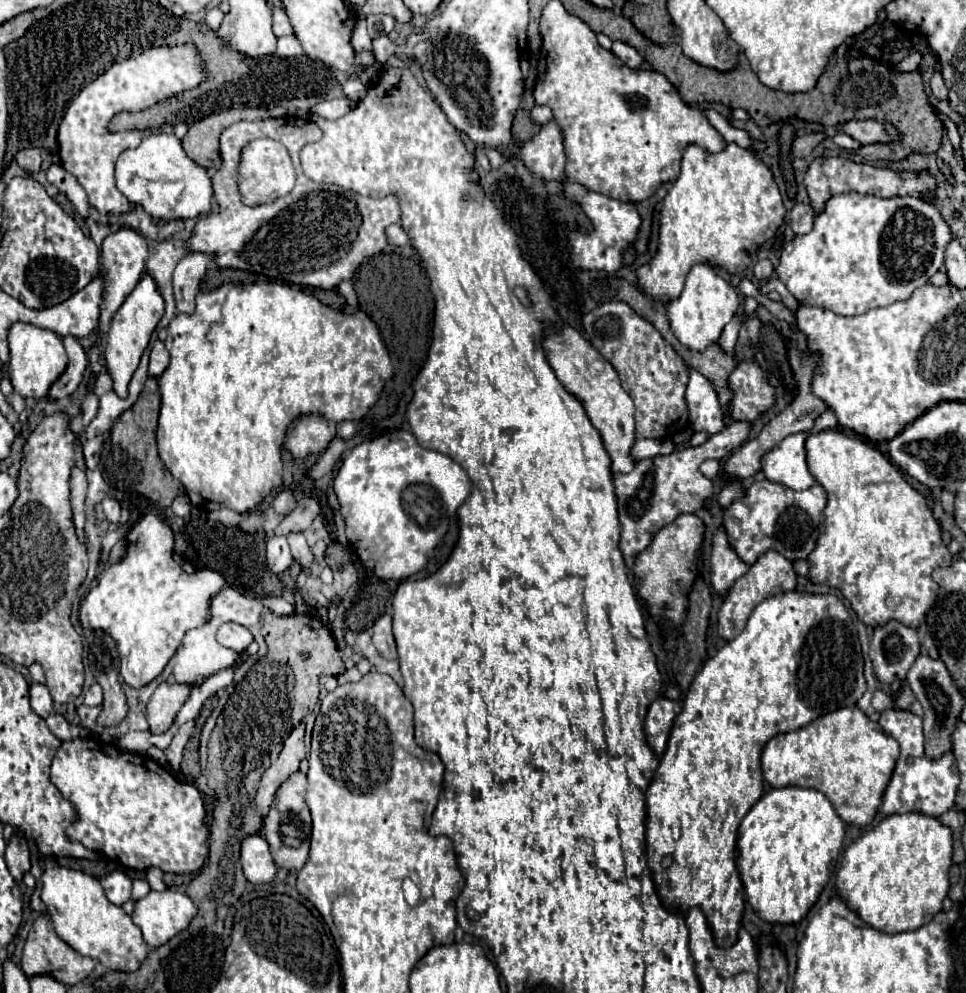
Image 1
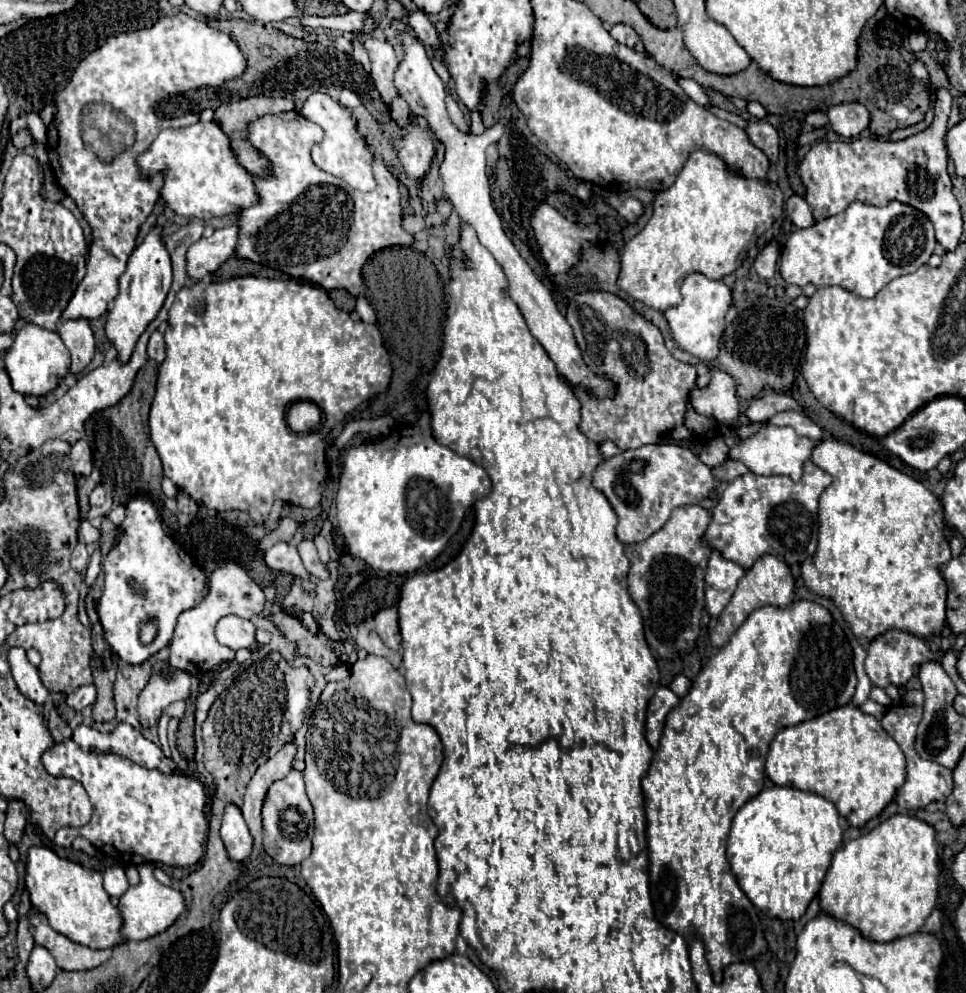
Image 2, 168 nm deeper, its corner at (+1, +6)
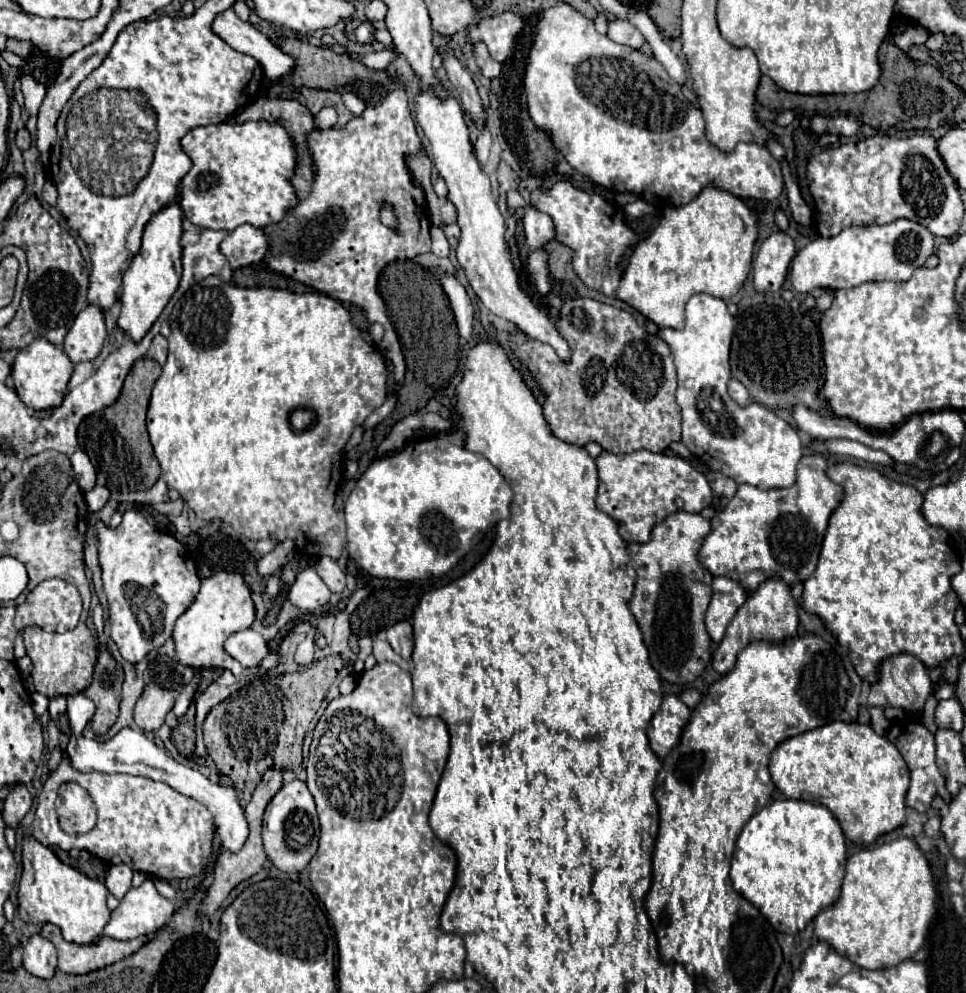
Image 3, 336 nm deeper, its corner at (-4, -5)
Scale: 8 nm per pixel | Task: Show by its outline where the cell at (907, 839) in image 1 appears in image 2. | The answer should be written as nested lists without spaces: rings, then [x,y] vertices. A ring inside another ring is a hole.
[[[894,815],[864,837],[842,845],[832,859],[818,899],[824,913],[852,925],[862,937],[876,943],[890,943],[920,931],[938,899],[938,853],[934,829],[914,815]]]

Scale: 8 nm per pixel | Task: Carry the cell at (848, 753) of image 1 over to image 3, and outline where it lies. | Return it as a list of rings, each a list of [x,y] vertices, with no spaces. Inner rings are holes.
[[[837,720],[837,722],[831,722],[831,724],[825,724],[821,728],[815,728],[815,730],[809,730],[809,732],[803,732],[799,736],[793,736],[793,738],[787,738],[785,742],[781,742],[775,752],[771,754],[771,764],[769,764],[769,770],[771,770],[771,778],[775,782],[775,786],[787,796],[787,798],[797,798],[797,800],[807,800],[807,802],[817,802],[817,804],[823,804],[825,808],[829,808],[835,818],[839,820],[845,836],[855,842],[855,844],[871,844],[877,836],[885,834],[885,832],[891,832],[895,830],[897,826],[901,826],[903,822],[906,822],[906,796],[907,790],[909,790],[909,768],[905,768],[905,760],[903,756],[897,752],[895,744],[889,742],[885,736],[877,734],[869,724],[859,724],[859,722],[843,722],[843,720]]]

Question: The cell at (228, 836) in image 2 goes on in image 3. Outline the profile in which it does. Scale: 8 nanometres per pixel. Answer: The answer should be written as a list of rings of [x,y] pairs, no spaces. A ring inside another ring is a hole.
[[[123,728],[121,732],[117,732],[107,742],[99,742],[99,740],[85,738],[85,736],[71,736],[65,752],[71,758],[73,768],[77,768],[79,772],[97,770],[97,772],[107,772],[107,774],[121,772],[121,774],[145,776],[145,778],[151,778],[151,780],[157,780],[157,782],[165,782],[171,788],[175,788],[177,792],[199,800],[213,814],[215,826],[217,826],[217,834],[221,838],[221,846],[227,852],[239,852],[243,848],[247,836],[249,836],[249,824],[245,820],[245,810],[239,806],[239,800],[237,800],[237,795],[233,792],[233,788],[223,788],[219,784],[213,784],[201,772],[179,764],[169,754],[165,754],[163,748],[159,748],[153,740],[149,740],[139,730]]]

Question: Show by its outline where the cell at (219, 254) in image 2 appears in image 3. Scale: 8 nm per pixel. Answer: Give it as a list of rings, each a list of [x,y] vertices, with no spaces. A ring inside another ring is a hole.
[[[243,224],[237,230],[229,232],[219,248],[221,254],[227,258],[231,270],[237,270],[263,260],[267,252],[267,238],[261,228]],[[235,252],[241,252],[241,256],[235,256]]]

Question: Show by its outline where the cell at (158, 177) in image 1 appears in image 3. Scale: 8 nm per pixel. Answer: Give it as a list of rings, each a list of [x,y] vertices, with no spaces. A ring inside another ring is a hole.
[[[245,122],[245,124],[215,124],[195,128],[193,132],[181,138],[183,152],[193,160],[191,170],[181,180],[179,204],[195,226],[211,228],[211,230],[235,230],[241,224],[251,224],[255,228],[279,222],[287,208],[297,204],[297,196],[289,178],[295,166],[295,152],[291,146],[291,138],[279,124],[269,122]]]

